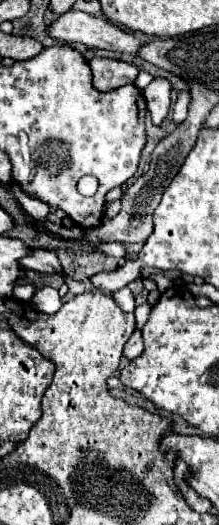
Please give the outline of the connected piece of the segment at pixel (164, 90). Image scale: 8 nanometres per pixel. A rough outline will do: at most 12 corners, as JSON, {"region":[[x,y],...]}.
{"region":[[154,78],[144,90],[156,126],[170,110],[172,84]]}

